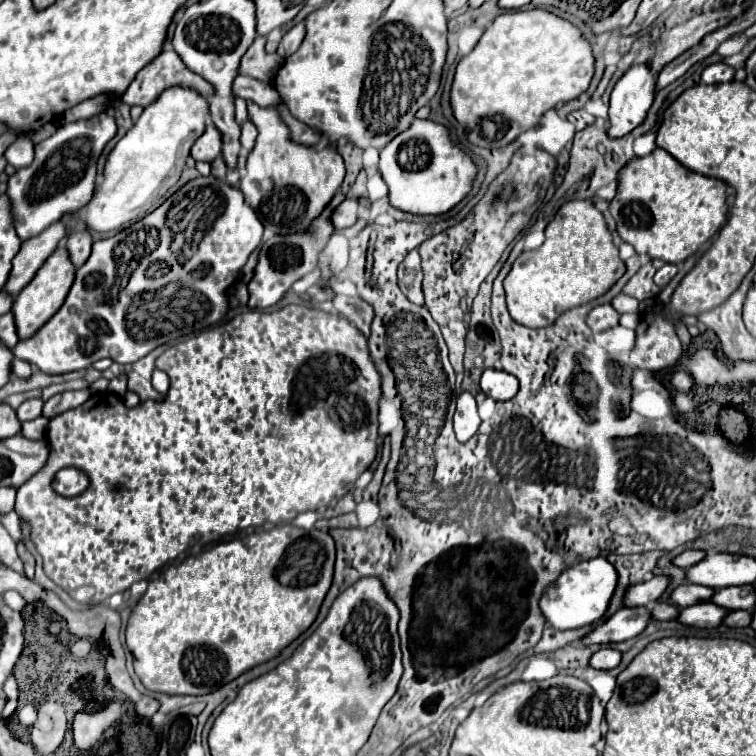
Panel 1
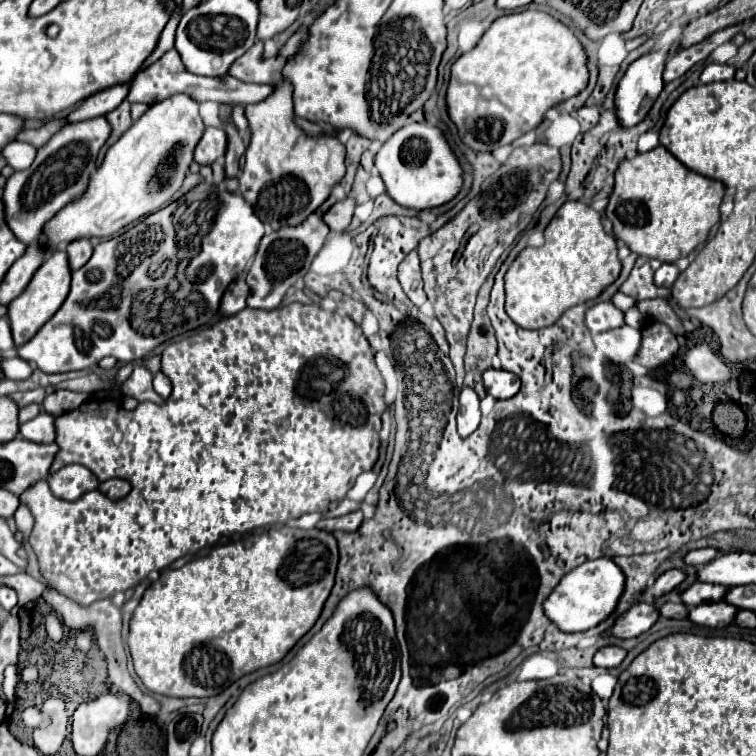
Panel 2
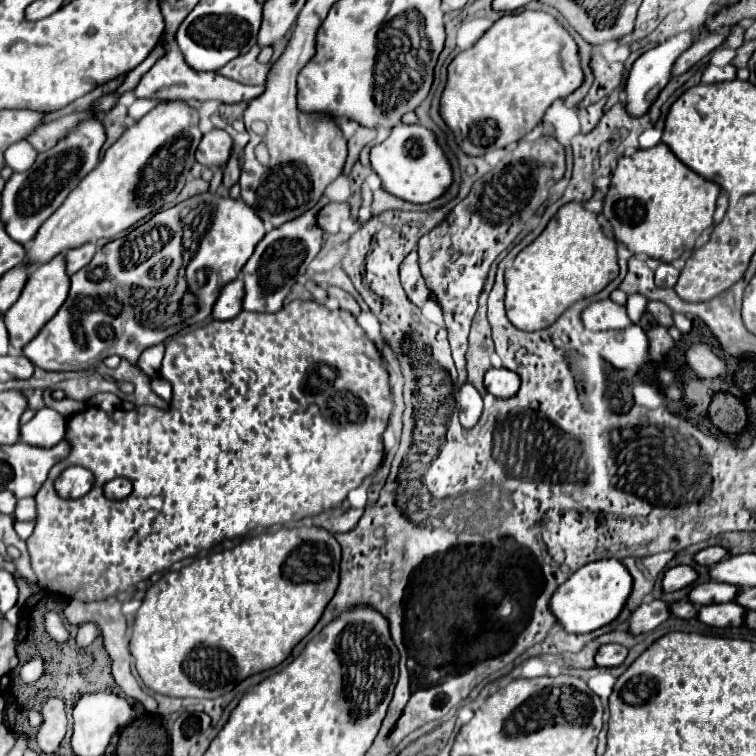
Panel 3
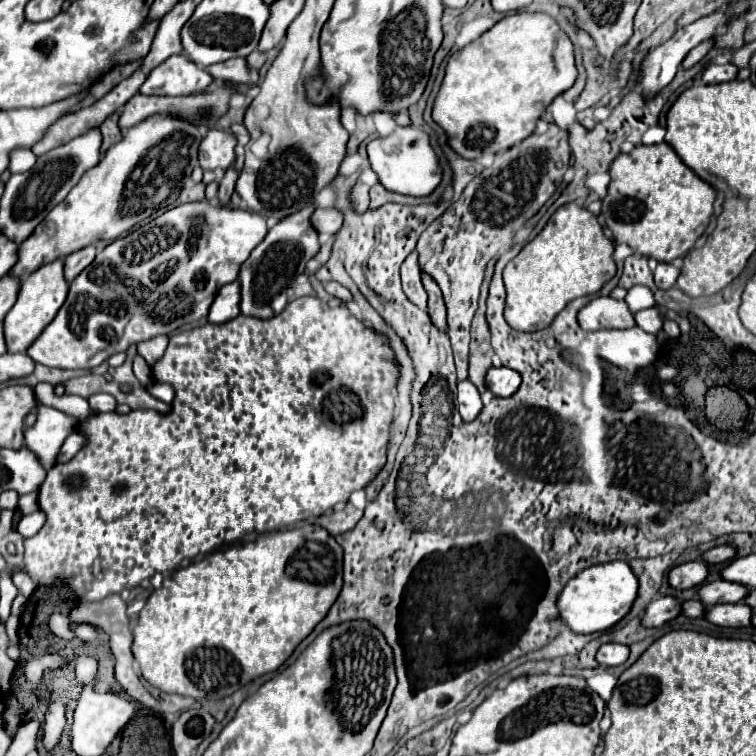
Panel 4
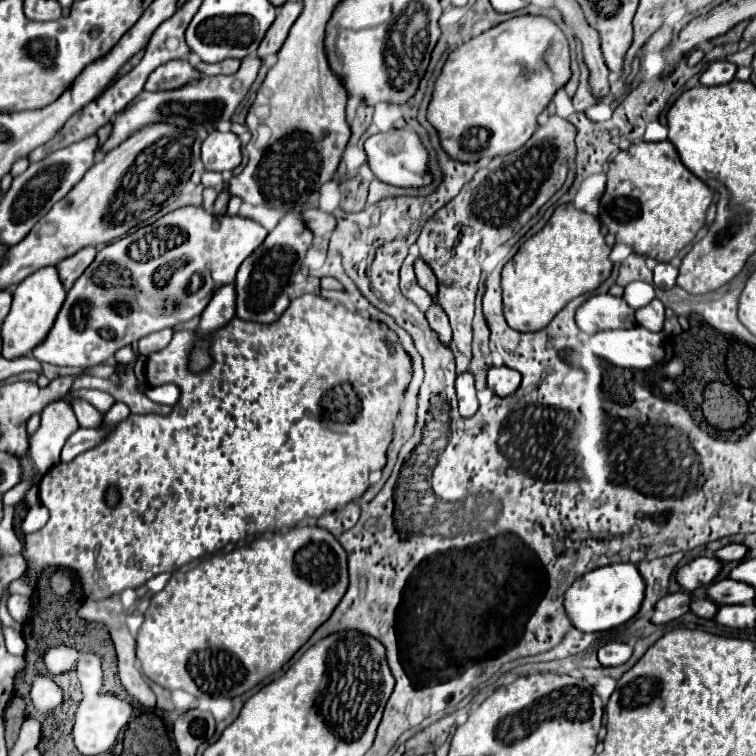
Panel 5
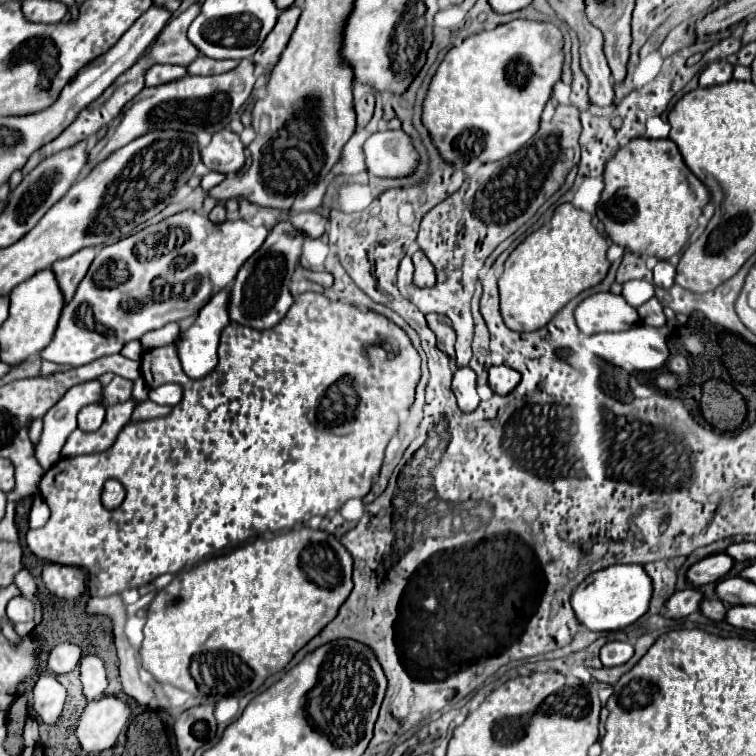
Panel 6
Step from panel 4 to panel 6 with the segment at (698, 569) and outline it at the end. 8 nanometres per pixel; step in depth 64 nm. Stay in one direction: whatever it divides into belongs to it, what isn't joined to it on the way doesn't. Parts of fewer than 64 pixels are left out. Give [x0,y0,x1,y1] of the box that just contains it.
[688,552,734,586]

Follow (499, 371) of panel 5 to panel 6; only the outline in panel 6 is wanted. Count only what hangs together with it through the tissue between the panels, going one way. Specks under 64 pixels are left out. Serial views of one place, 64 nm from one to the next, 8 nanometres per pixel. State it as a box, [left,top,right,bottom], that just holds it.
[488,364,520,396]

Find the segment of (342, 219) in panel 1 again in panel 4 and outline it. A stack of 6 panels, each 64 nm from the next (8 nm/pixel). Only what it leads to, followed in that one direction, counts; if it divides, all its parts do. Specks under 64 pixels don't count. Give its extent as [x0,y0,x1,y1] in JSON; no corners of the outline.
[310,208,342,234]

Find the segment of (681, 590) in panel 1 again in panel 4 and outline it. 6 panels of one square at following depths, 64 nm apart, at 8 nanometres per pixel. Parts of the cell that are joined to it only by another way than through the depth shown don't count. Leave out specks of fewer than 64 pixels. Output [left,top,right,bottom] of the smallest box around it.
[698,580,748,606]

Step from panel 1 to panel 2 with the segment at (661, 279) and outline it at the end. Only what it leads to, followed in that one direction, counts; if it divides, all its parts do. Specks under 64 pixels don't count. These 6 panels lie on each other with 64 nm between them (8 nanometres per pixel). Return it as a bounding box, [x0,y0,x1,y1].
[654,264,680,288]

